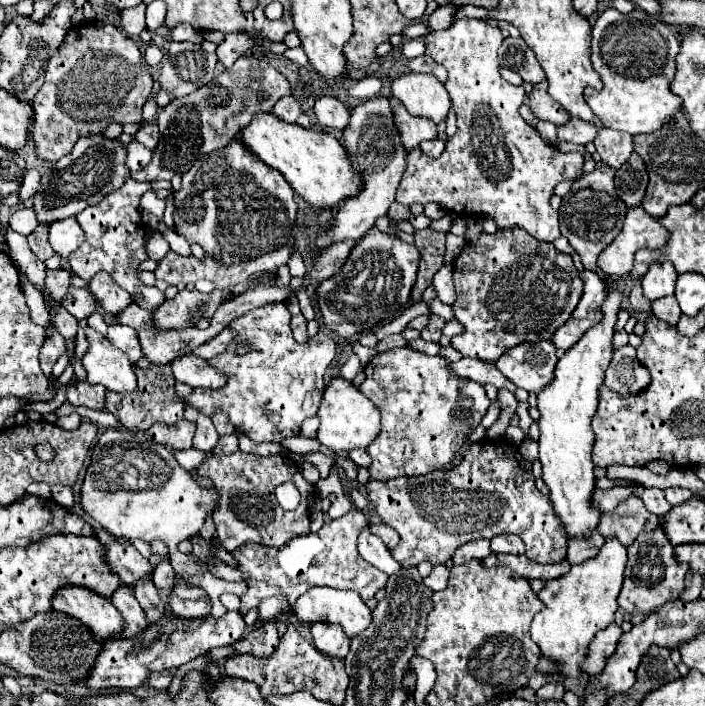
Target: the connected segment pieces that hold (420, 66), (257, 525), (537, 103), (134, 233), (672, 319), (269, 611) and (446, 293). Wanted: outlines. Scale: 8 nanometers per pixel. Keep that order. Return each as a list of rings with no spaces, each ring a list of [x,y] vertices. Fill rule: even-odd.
[[[420,55],[420,57],[414,57],[408,61],[408,69],[410,71],[416,71],[416,73],[432,73],[438,77],[438,81],[446,81],[446,69],[442,65],[438,65],[432,57],[428,55]]]
[[[236,451],[232,455],[216,455],[204,461],[198,467],[200,475],[206,475],[214,481],[214,489],[218,493],[218,503],[212,511],[212,519],[216,525],[218,543],[226,551],[234,551],[244,543],[258,543],[268,547],[282,547],[290,539],[308,535],[310,533],[310,519],[308,519],[308,495],[314,493],[314,487],[300,475],[298,467],[292,459],[284,455],[270,455],[258,457],[252,453]],[[292,481],[302,499],[294,511],[284,511],[274,495],[274,489],[280,483]]]
[[[546,81],[536,83],[534,89],[532,89],[532,93],[528,95],[528,107],[530,107],[530,111],[538,119],[550,121],[556,127],[560,127],[560,125],[564,125],[570,119],[570,115],[568,113],[562,113],[562,107],[554,99],[550,99],[550,95],[546,93],[546,89],[548,89]]]
[[[128,179],[122,189],[116,189],[110,193],[110,197],[104,197],[102,203],[86,207],[82,213],[76,215],[76,221],[84,229],[84,243],[78,251],[74,251],[68,257],[68,265],[74,275],[82,277],[84,281],[90,281],[98,271],[106,271],[112,275],[112,279],[126,289],[134,303],[138,303],[142,309],[156,309],[166,299],[162,291],[156,287],[146,287],[142,281],[138,281],[138,267],[142,261],[148,259],[146,253],[146,227],[142,223],[138,201],[144,191],[148,191],[148,183],[138,183],[134,179]]]
[[[668,295],[668,297],[662,297],[662,299],[652,301],[652,313],[658,319],[670,323],[670,325],[676,325],[678,319],[680,319],[680,315],[682,315],[680,305],[678,305],[678,301],[676,301],[674,295]]]
[[[274,595],[274,597],[264,599],[264,601],[258,605],[258,609],[260,609],[260,619],[268,621],[268,619],[274,619],[274,617],[278,617],[278,615],[288,613],[288,611],[290,611],[290,605],[288,605],[286,595]]]
[[[444,265],[436,275],[434,275],[434,287],[436,293],[440,297],[442,303],[452,305],[456,301],[456,293],[454,293],[454,283],[452,283],[452,265]]]

